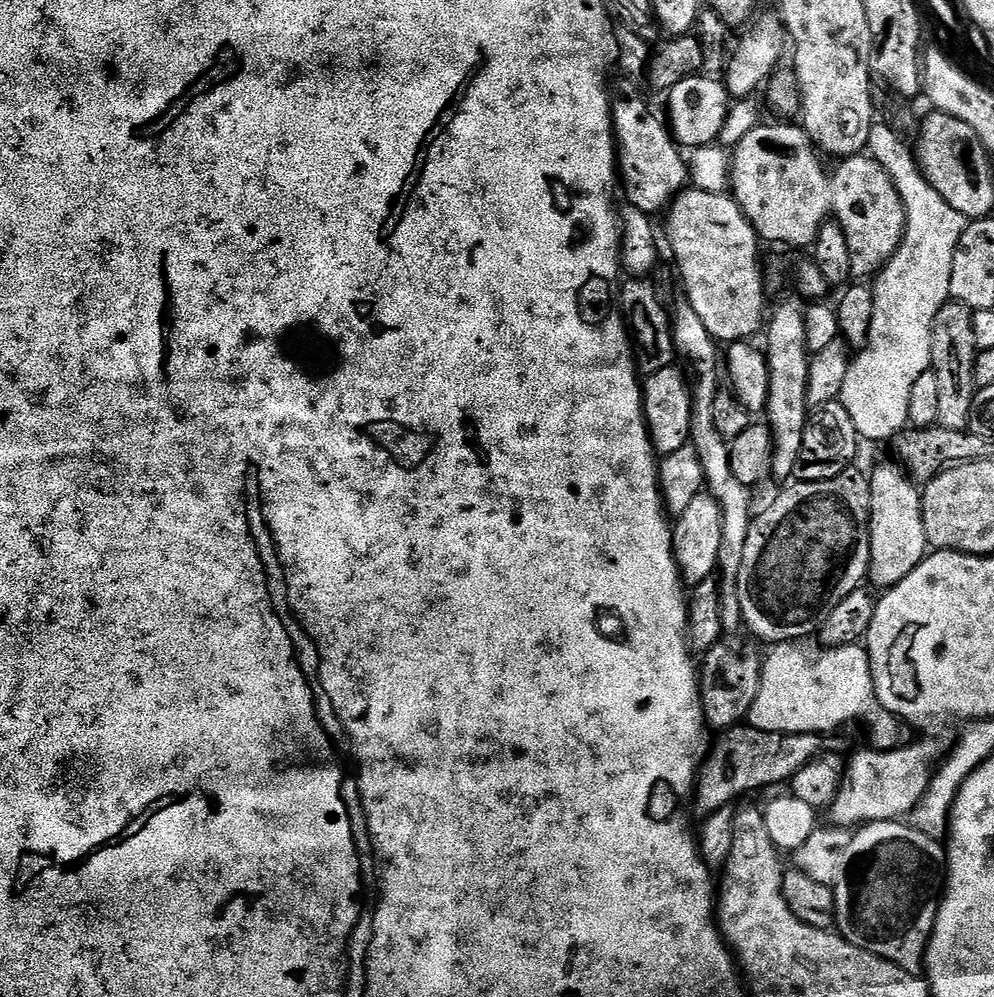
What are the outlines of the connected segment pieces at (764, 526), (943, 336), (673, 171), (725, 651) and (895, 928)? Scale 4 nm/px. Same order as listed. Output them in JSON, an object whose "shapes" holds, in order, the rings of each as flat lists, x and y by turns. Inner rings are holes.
{"shapes":[[[850,467,843,476,822,482,792,482,785,492,777,494,776,501,765,512,757,511,753,515,746,551,742,553,742,570,738,570,738,602,743,627,749,628,758,639,769,640,769,645,800,642,803,636,811,632,813,635,834,606,868,580,868,511,872,485,858,468]],[[949,302,938,310,932,327,932,367,938,374,938,424,946,430,965,431,972,418,972,403,976,387,976,358,978,349,974,338,973,309,964,304]],[[620,78,616,88,611,89,610,99,612,102,612,131,616,137,616,158,618,161,618,176,624,180,624,196,631,207,642,210,646,215,655,217,656,212,663,213,668,205,675,200,679,192,689,187,689,161,682,151,680,144,672,135,669,125,663,119,652,113,646,97,640,93,636,86,637,81,632,78]],[[727,643,714,645,703,657,698,672,700,682,700,707,703,709,707,727,731,730,749,719,760,689,761,657,740,648,727,648],[732,664,732,668,730,665]],[[875,820,872,824,863,825,859,829,860,832,848,845,842,848,840,857,840,868,837,870,837,878,834,883,834,891,836,894,836,922,835,931,845,940,854,946,858,946,862,950,866,950,870,954,874,954,883,960,889,960,894,966,898,966,902,970,906,970,912,976,920,976,926,968,926,957,928,954,928,943,932,937,932,931,936,925,938,918,938,910,940,902,944,898,944,890,946,887,946,873,948,870,948,853,945,845,941,843,935,836,927,836,922,834,916,827,908,822,897,822,895,820]]]}

